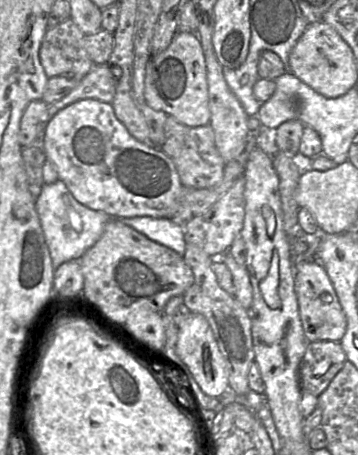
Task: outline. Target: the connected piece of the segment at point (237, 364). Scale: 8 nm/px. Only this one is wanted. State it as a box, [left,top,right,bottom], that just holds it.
[183,243,254,396]

